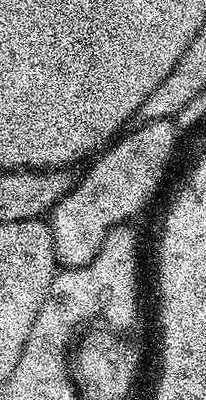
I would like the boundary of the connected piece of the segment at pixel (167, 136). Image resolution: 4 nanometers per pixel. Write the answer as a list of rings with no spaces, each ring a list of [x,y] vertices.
[[[171,119],[142,123],[134,128],[134,131],[126,130],[104,148],[88,164],[90,167],[85,176],[82,179],[80,176],[73,188],[48,212],[55,257],[62,268],[82,267],[90,263],[107,233],[121,223],[133,221],[160,189],[169,171],[169,162],[177,151],[178,128]]]

